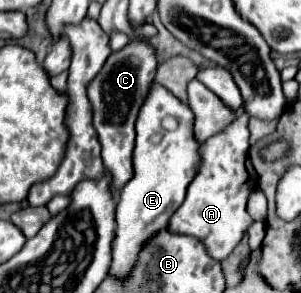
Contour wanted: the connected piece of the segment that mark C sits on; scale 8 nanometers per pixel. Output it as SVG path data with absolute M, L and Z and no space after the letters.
M131 39L129 45L117 53L111 53L99 75L91 81L87 93L93 105L93 125L101 143L101 157L107 173L111 175L113 195L133 177L131 155L135 147L135 119L141 109L141 103L149 91L149 85L155 79L157 59L155 49L143 39Z

